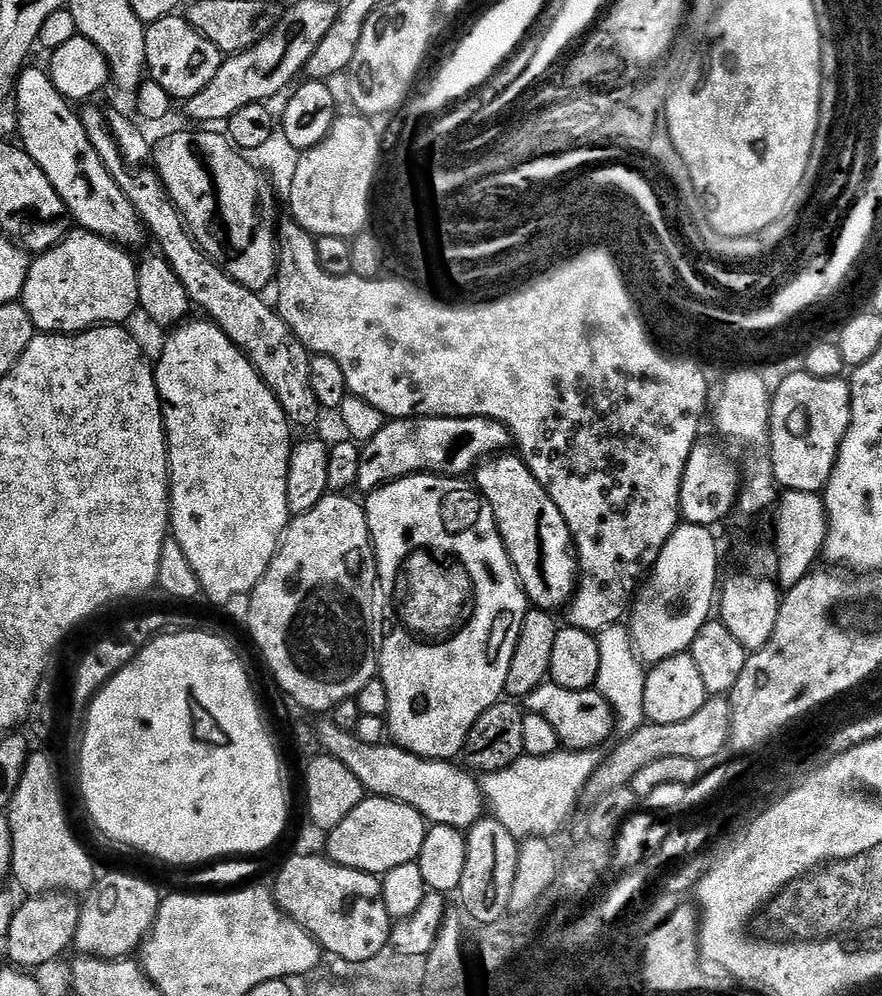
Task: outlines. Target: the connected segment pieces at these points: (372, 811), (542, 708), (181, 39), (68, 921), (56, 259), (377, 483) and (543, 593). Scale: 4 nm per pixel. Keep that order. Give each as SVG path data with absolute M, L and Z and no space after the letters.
M372 796L372 798L376 804L367 804L364 800L357 808L350 810L350 814L346 814L346 818L342 818L342 822L338 822L336 828L327 833L328 859L359 872L363 872L365 868L384 868L384 860L388 860L388 864L396 864L396 856L384 856L384 824L388 824L388 828L392 828L392 832L388 832L388 844L396 844L400 860L410 864L408 852L416 848L415 810L406 807L405 804L401 804L399 808L392 808L390 803L388 808L384 808L384 812L388 812L388 820L384 820L384 812L380 812L380 802L384 797Z
M546 682L524 697L522 704L531 715L546 718L546 722L554 726L554 734L558 734L561 745L570 752L603 749L603 744L612 736L612 728L614 732L617 727L616 713L606 702L604 695L595 690L566 690L562 686Z
M173 14L156 20L152 24L147 25L145 34L145 58L147 60L147 75L159 86L162 86L168 95L177 101L186 102L194 94L198 94L210 82L210 78L214 78L214 74L218 74L222 63L222 53L208 41L201 32L194 26L188 24L187 19L183 15Z
M45 894L32 896L24 905L15 909L6 937L8 956L13 965L20 970L37 970L43 963L59 960L67 948L73 947L80 921L79 903L75 904L68 894Z
M83 230L69 231L64 239L54 247L41 252L35 257L26 274L24 293L19 303L23 304L26 314L30 314L32 324L40 334L75 334L93 326L120 326L132 315L137 315L140 299L138 298L138 264L127 256L121 245L102 238L93 232Z
M417 416L406 420L389 419L374 438L360 450L356 488L367 494L391 480L417 474L439 474L464 478L493 454L500 454L510 444L510 433L503 424L487 416Z
M504 454L483 461L475 471L475 485L490 502L496 528L516 568L516 576L537 608L555 613L571 601L578 587L578 557L562 512L517 455Z

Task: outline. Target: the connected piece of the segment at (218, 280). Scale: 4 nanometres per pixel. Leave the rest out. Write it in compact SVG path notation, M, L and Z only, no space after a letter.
M92 106L81 107L78 115L86 130L86 138L90 138L90 146L94 146L98 158L102 158L102 166L106 166L110 178L114 178L122 194L126 194L128 201L136 207L145 229L160 247L157 248L159 255L167 260L174 274L178 274L178 282L186 286L189 300L197 309L201 308L208 315L205 317L224 331L248 357L258 375L268 384L268 389L276 395L276 401L288 416L289 425L297 429L310 427L322 415L322 409L318 398L314 398L314 390L310 390L310 353L304 343L292 333L290 326L286 326L275 307L263 300L265 297L261 293L252 292L234 282L234 278L225 274L219 264L201 252L180 217L180 211L168 197L160 177L152 170L148 170L145 176L135 176L109 128L109 117L100 108L88 107Z

